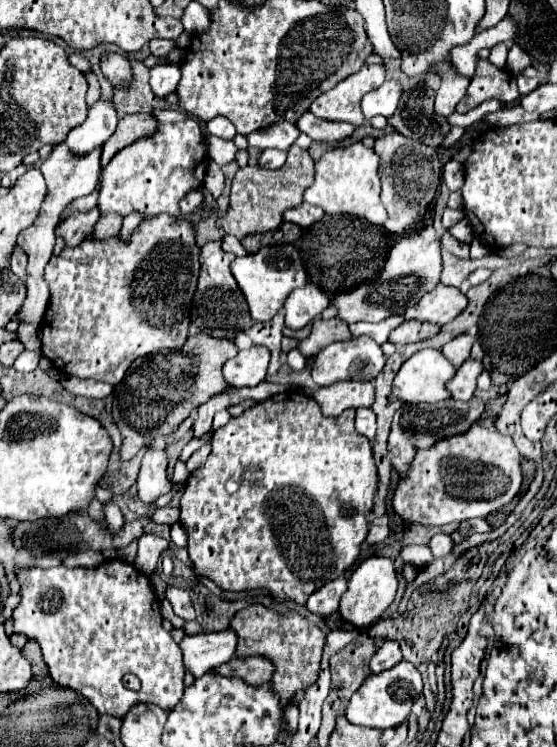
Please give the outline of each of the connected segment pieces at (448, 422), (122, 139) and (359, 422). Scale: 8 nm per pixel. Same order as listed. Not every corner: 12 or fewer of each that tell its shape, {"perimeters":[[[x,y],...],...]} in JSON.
{"perimeters":[[[468,402],[404,404],[388,456],[402,476],[418,448],[462,434],[484,412]],[[132,114],[118,122],[102,146],[102,166],[124,146],[152,134],[152,114]],[[372,408],[356,410],[356,430],[368,440],[376,434]]]}

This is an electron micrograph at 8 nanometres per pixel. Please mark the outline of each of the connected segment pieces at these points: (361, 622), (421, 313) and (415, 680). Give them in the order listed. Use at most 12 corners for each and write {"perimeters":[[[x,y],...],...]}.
{"perimeters":[[[390,558],[350,576],[340,616],[358,630],[380,620],[398,588]],[[438,284],[406,310],[406,320],[438,326],[454,320],[468,298]],[[402,660],[372,674],[348,702],[356,726],[402,724],[422,694],[420,672]]]}

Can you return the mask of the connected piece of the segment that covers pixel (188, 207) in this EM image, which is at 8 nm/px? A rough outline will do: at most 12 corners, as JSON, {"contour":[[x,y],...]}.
{"contour":[[202,187],[189,192],[179,203],[190,214],[202,206]]}

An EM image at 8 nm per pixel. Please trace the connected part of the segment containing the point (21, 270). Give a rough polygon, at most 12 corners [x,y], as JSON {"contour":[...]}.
{"contour":[[20,246],[10,254],[10,270],[24,280],[26,254]]}

